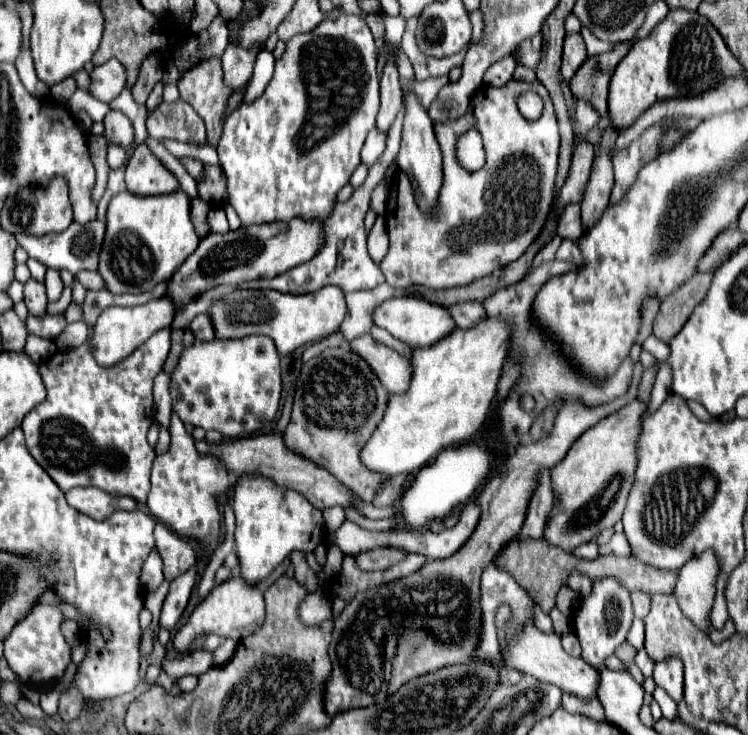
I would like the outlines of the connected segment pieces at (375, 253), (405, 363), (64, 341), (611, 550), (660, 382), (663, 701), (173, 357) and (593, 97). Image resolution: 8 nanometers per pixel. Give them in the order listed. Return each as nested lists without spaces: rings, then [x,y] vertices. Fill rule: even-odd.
[[[378,216],[374,222],[372,232],[368,234],[368,254],[372,256],[372,260],[376,264],[380,264],[380,260],[386,256],[388,252],[388,234],[386,234],[386,224],[384,224],[384,216]]]
[[[370,334],[352,340],[348,348],[368,360],[368,364],[380,376],[380,382],[384,384],[388,394],[404,394],[408,390],[414,374],[410,356],[402,356],[396,350],[376,342]]]
[[[80,320],[76,324],[68,324],[66,330],[56,338],[56,344],[62,350],[70,350],[70,348],[76,348],[76,346],[84,344],[86,338],[88,338],[88,334],[90,334],[90,330],[88,330],[86,322]]]
[[[614,534],[610,542],[600,546],[600,556],[608,556],[608,554],[614,554],[614,556],[628,556],[630,554],[630,544],[624,534]]]
[[[660,364],[660,370],[658,370],[658,376],[656,376],[656,384],[654,384],[654,390],[652,390],[652,396],[648,400],[648,410],[646,410],[646,416],[652,414],[666,398],[668,394],[672,392],[672,370],[668,364]]]
[[[656,686],[656,690],[652,692],[652,698],[658,702],[658,706],[662,708],[664,718],[676,718],[676,702],[662,690]]]
[[[184,328],[184,330],[172,330],[170,340],[172,340],[172,348],[170,348],[170,354],[168,354],[168,358],[166,358],[164,366],[162,366],[162,370],[164,370],[166,374],[170,374],[172,368],[176,368],[176,360],[180,358],[180,352],[182,352],[184,348],[192,346],[194,336],[192,336],[192,332],[190,332],[188,328]]]
[[[616,44],[610,52],[594,56],[594,60],[586,60],[572,78],[570,92],[580,100],[590,102],[600,112],[600,116],[608,116],[608,80],[628,50],[630,44]]]

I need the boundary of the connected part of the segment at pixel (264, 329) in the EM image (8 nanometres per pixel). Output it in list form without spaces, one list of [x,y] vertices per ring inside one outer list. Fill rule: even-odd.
[[[238,288],[232,294],[214,300],[208,308],[208,316],[216,338],[244,338],[260,334],[274,340],[280,356],[288,356],[296,348],[308,346],[336,332],[346,316],[346,300],[338,288],[322,288],[304,296],[280,294],[276,290],[262,288]]]

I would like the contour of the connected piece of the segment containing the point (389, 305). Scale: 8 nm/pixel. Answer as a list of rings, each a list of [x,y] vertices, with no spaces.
[[[400,296],[400,298],[390,298],[386,302],[382,302],[374,314],[372,320],[376,326],[388,330],[394,338],[410,344],[412,348],[424,348],[424,346],[432,346],[436,340],[444,338],[444,334],[448,334],[450,330],[454,330],[454,322],[448,314],[448,310],[440,304],[432,304],[428,300],[418,300],[418,298],[410,298],[410,296]]]

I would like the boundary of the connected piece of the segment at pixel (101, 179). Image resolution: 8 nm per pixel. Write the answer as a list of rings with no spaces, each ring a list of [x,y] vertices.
[[[91,135],[89,150],[96,171],[96,182],[92,190],[92,200],[97,204],[102,198],[108,182],[110,167],[107,162],[107,141],[104,136]]]

